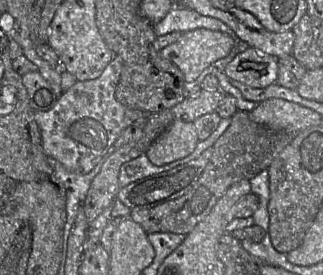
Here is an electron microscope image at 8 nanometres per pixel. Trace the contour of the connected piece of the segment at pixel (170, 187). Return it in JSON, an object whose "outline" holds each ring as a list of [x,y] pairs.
{"outline":[[[214,145],[196,159],[121,187],[118,199],[132,210],[150,209],[177,199],[197,183],[213,153]]]}

